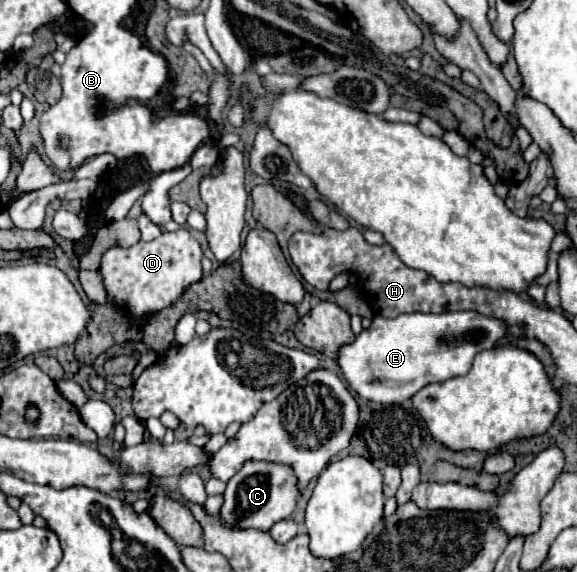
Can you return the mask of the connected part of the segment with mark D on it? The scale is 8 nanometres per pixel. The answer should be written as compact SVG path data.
M179 228L175 232L163 232L161 238L155 238L153 242L137 242L131 248L109 248L101 262L101 274L115 304L125 314L147 320L157 310L171 306L189 284L201 280L201 260L203 250L199 242L189 230Z

